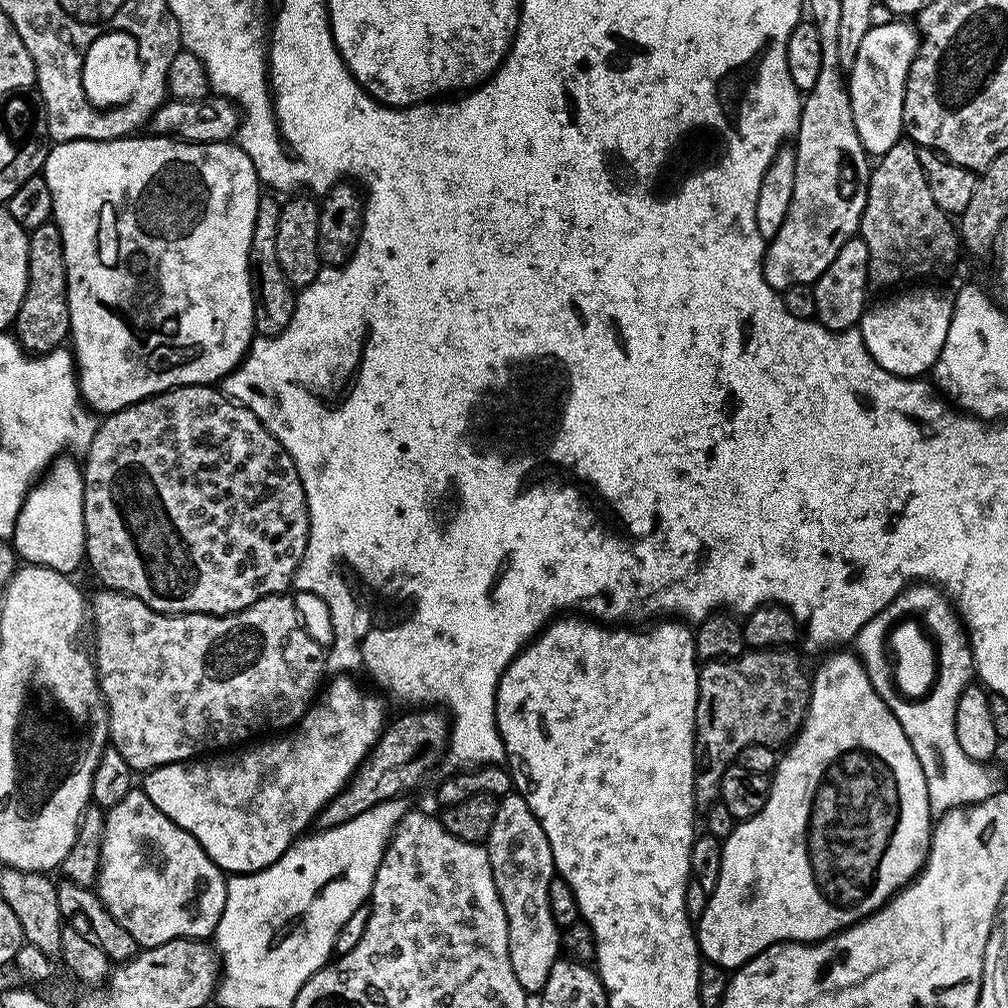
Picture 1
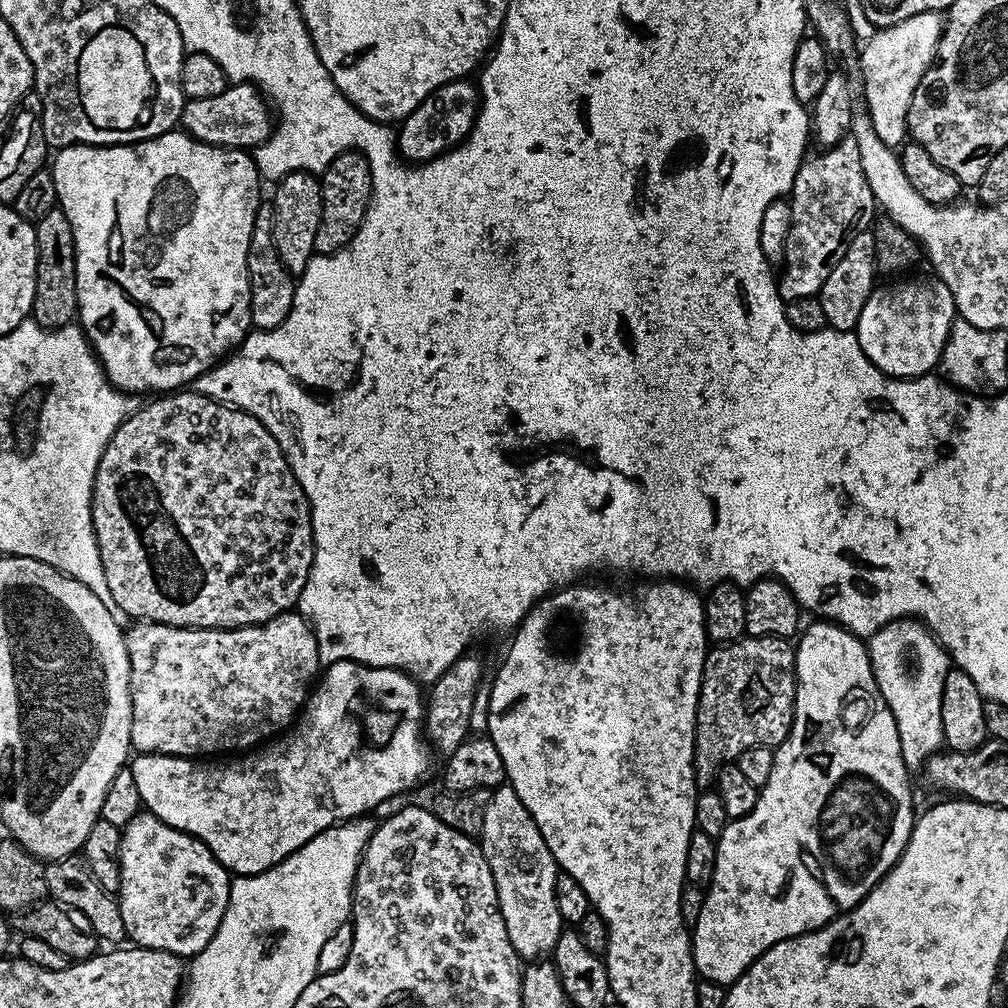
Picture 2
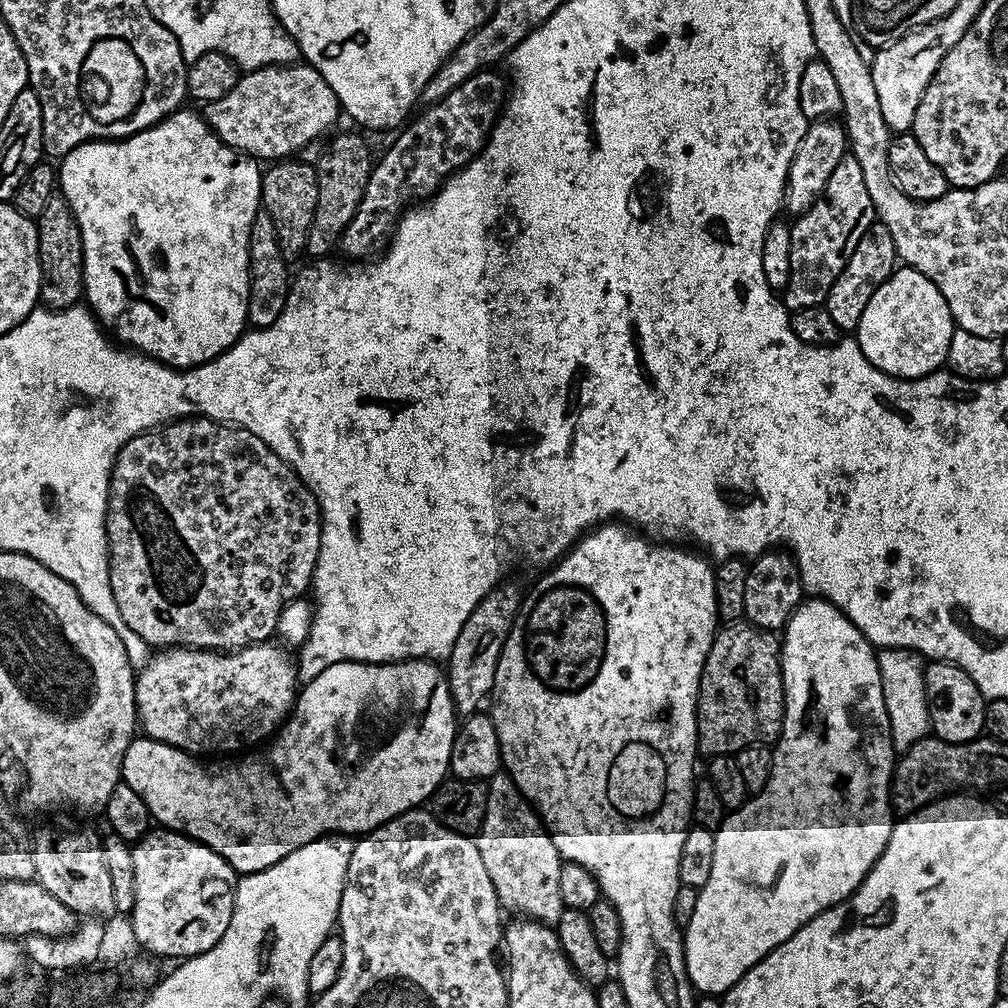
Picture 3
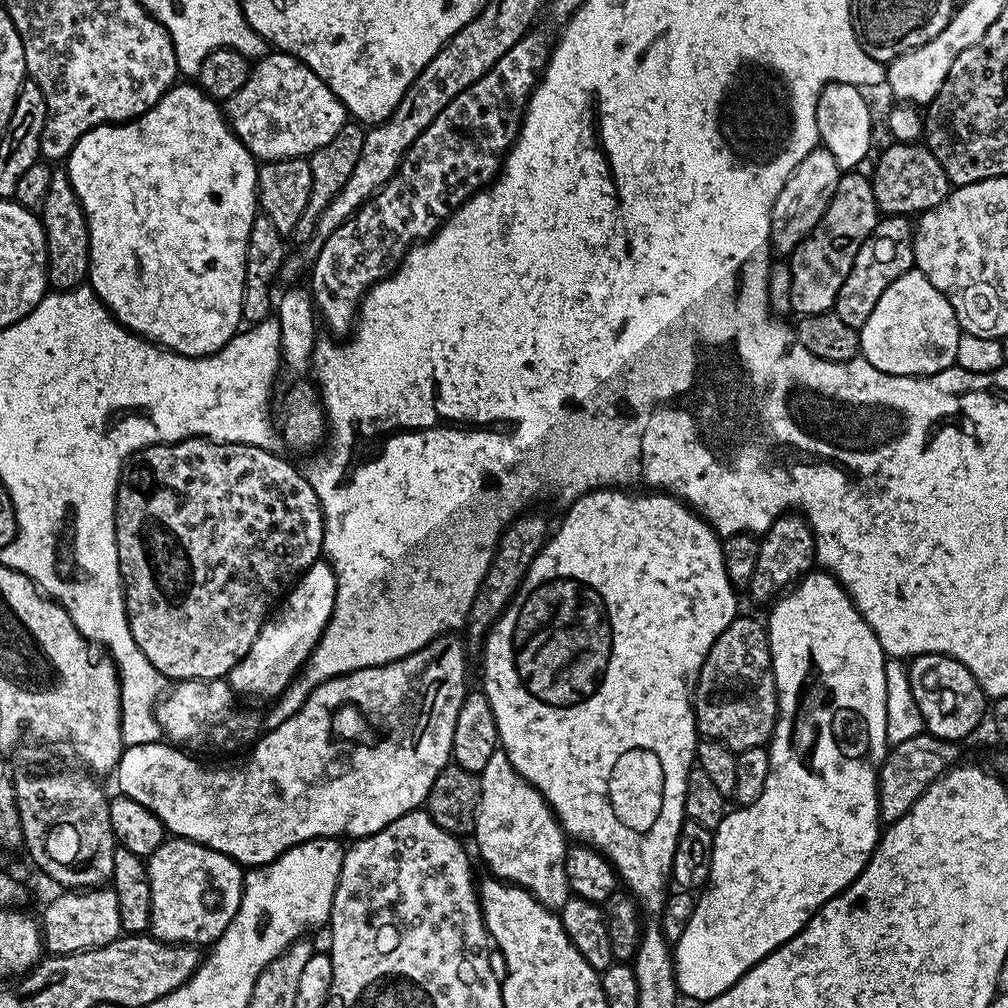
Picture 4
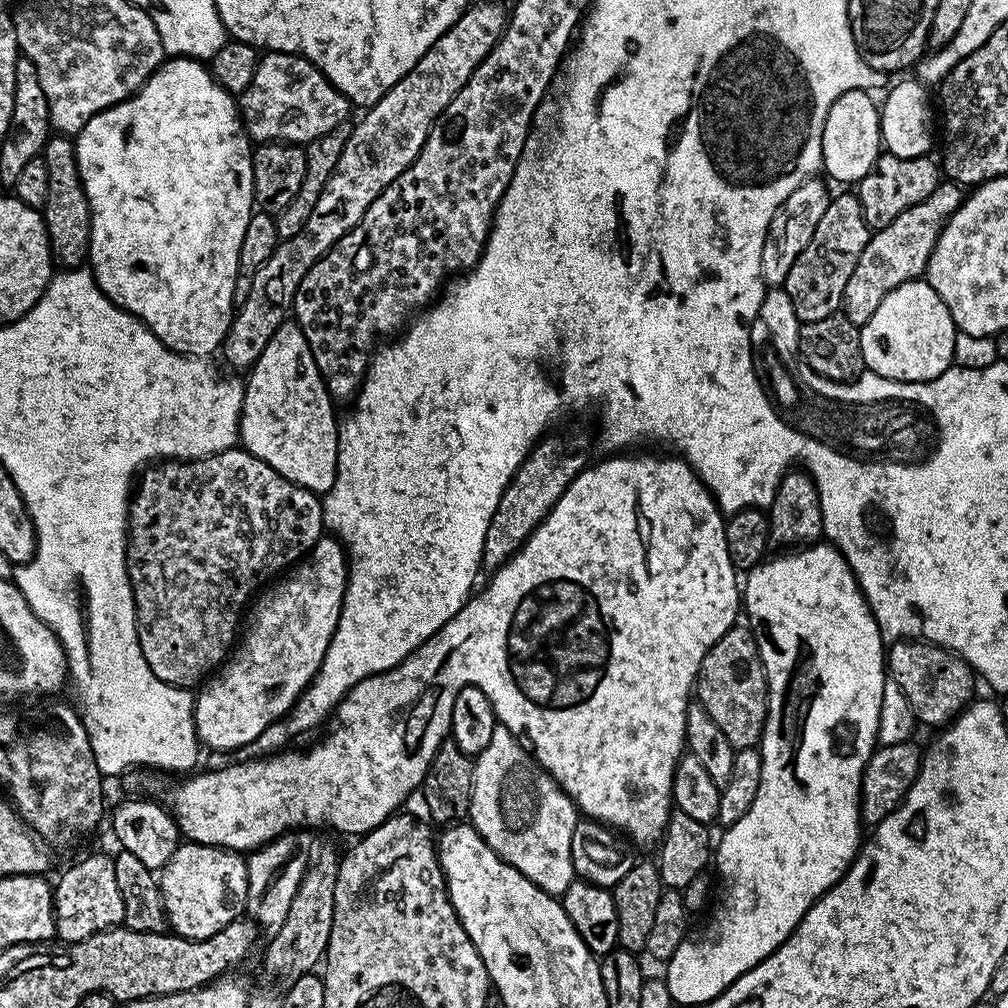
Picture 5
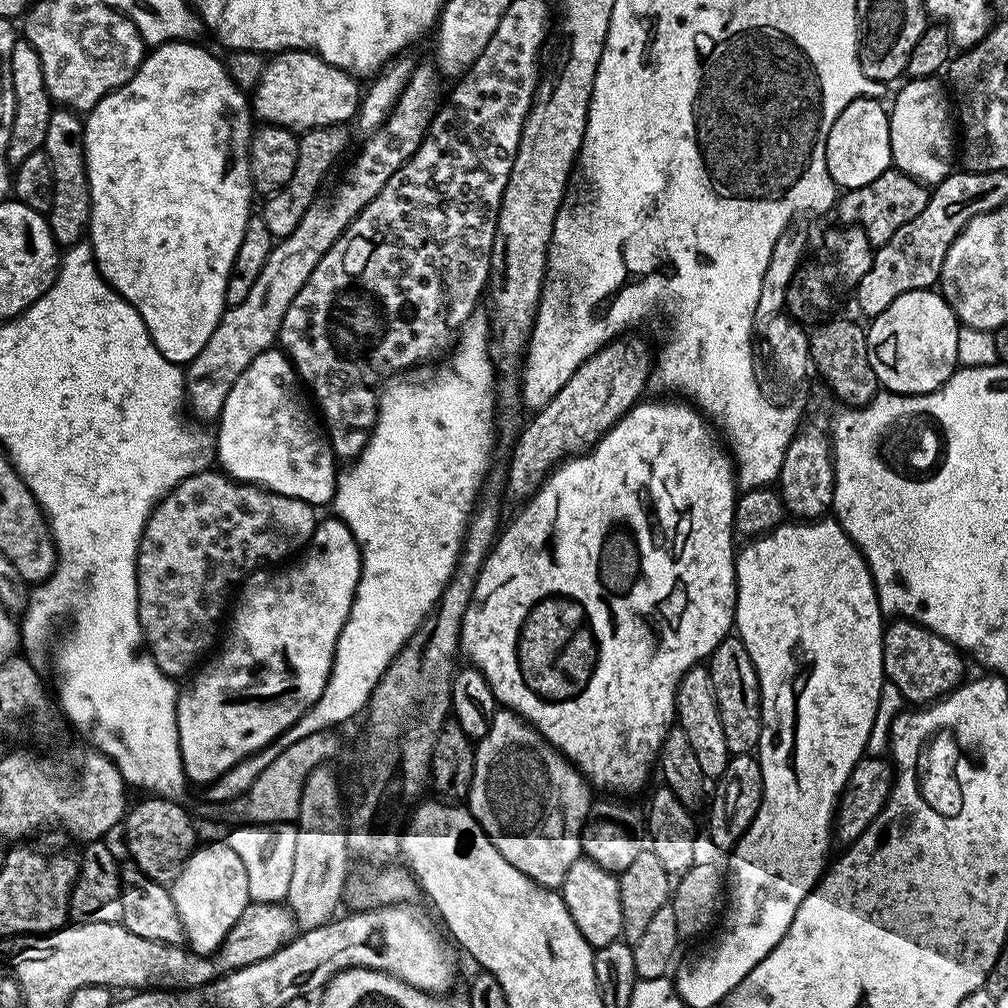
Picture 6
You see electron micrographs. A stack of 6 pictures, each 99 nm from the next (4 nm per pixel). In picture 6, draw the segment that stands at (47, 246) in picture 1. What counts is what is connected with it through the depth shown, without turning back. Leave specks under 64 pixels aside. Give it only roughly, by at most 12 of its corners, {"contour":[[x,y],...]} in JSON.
{"contour":[[53,107],[42,150],[60,246],[85,239],[92,195],[81,113]]}

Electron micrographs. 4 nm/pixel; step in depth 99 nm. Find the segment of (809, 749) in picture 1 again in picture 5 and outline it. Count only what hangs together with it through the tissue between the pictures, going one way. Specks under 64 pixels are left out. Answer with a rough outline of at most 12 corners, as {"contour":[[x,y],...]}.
{"contour":[[840,549],[742,584],[768,675],[724,897],[666,961],[707,1006],[862,843],[886,642]]}

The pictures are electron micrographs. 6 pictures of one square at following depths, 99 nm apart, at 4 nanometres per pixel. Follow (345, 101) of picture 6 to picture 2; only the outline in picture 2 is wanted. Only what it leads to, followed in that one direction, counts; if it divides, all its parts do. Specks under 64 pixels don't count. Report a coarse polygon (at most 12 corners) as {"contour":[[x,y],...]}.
{"contour":[[256,85],[185,99],[179,127],[215,148],[254,150],[274,127]]}

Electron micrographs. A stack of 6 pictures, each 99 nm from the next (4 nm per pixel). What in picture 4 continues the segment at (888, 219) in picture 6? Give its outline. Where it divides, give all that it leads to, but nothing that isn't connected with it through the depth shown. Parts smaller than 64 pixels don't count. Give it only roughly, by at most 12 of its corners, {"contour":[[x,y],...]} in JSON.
{"contour":[[892,142],[870,172],[884,216],[912,218],[948,199],[938,158]]}

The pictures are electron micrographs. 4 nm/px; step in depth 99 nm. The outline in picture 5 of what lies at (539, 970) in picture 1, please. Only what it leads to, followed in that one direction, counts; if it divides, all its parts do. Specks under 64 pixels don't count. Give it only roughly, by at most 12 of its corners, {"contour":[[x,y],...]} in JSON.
{"contour":[[510,729],[474,757],[476,833],[563,897],[576,804]]}

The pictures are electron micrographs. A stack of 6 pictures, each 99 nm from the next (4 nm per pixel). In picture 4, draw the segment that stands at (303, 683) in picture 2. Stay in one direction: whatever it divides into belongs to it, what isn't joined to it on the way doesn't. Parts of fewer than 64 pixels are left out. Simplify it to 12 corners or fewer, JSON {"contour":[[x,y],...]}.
{"contour":[[227,679],[173,683],[161,733],[189,749],[251,745],[261,717]]}

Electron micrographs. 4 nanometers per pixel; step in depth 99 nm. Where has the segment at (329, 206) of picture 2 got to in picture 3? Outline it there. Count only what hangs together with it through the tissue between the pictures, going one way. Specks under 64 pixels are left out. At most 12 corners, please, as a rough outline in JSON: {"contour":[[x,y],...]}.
{"contour":[[340,132],[314,160],[318,206],[307,255],[340,243],[362,202],[374,152]]}

